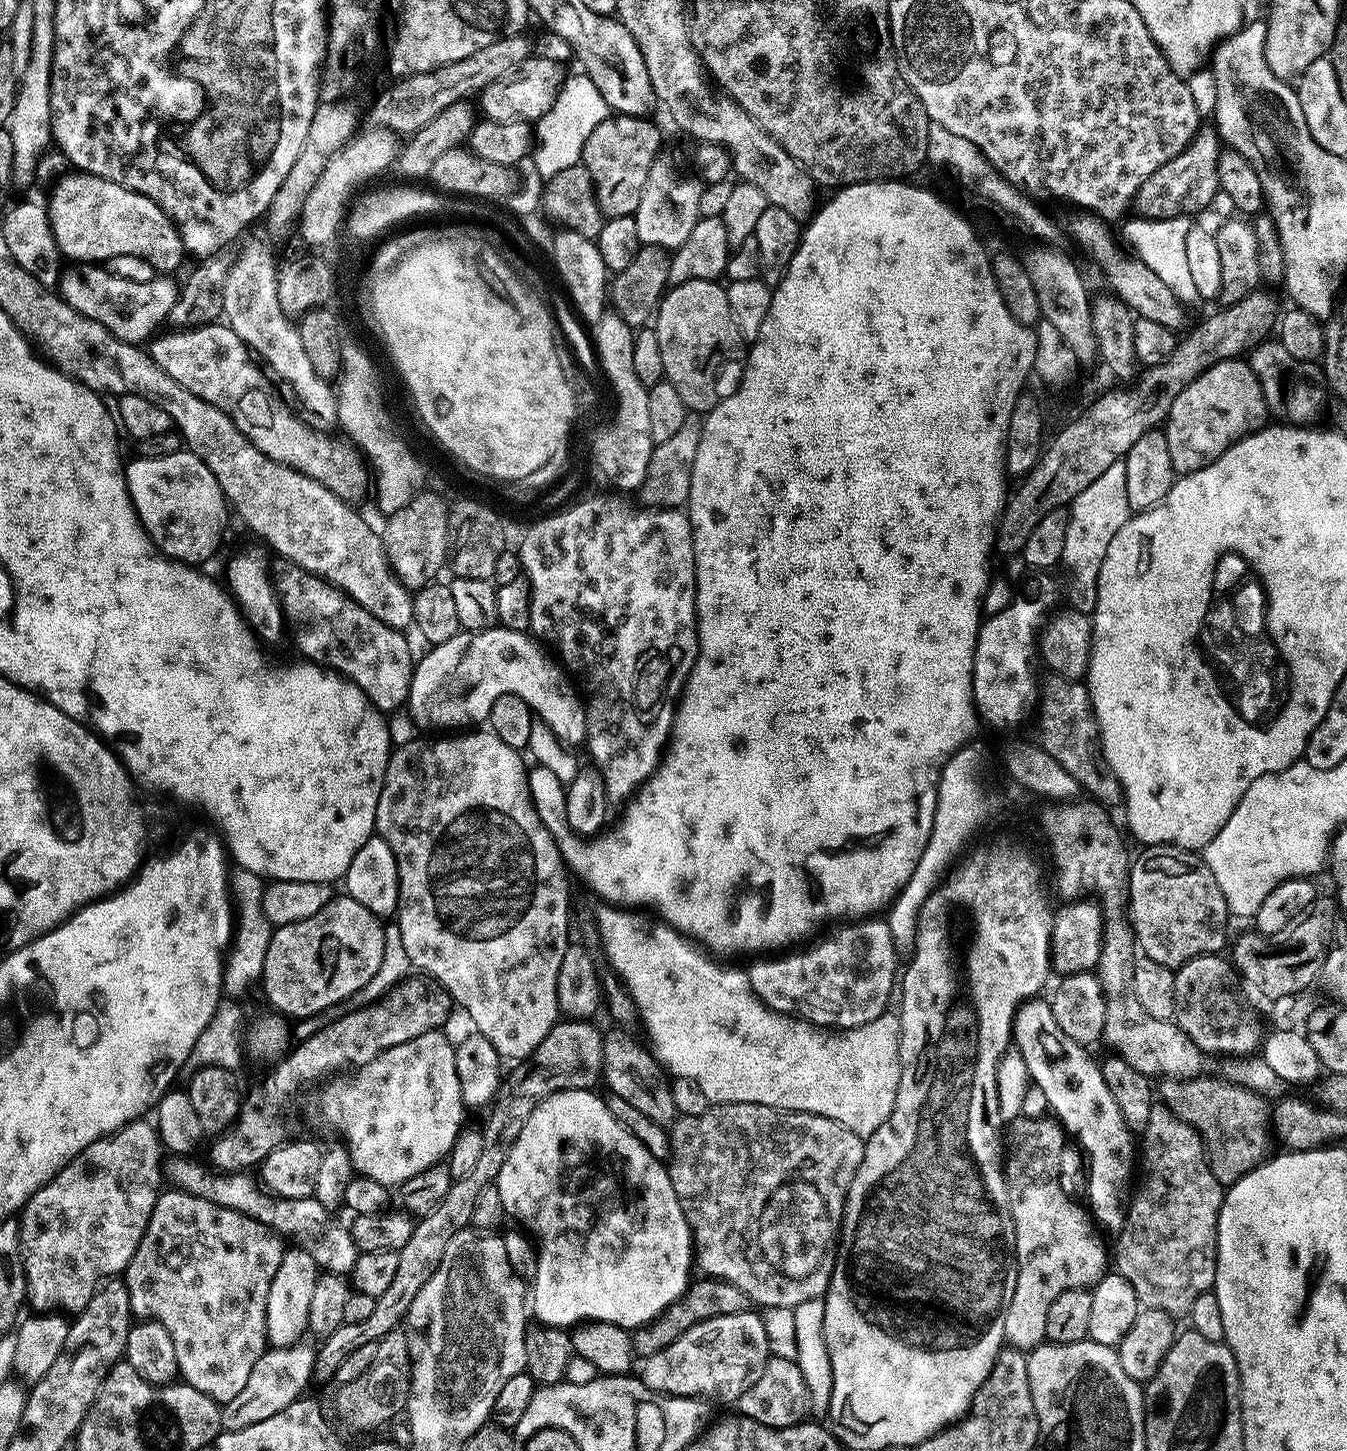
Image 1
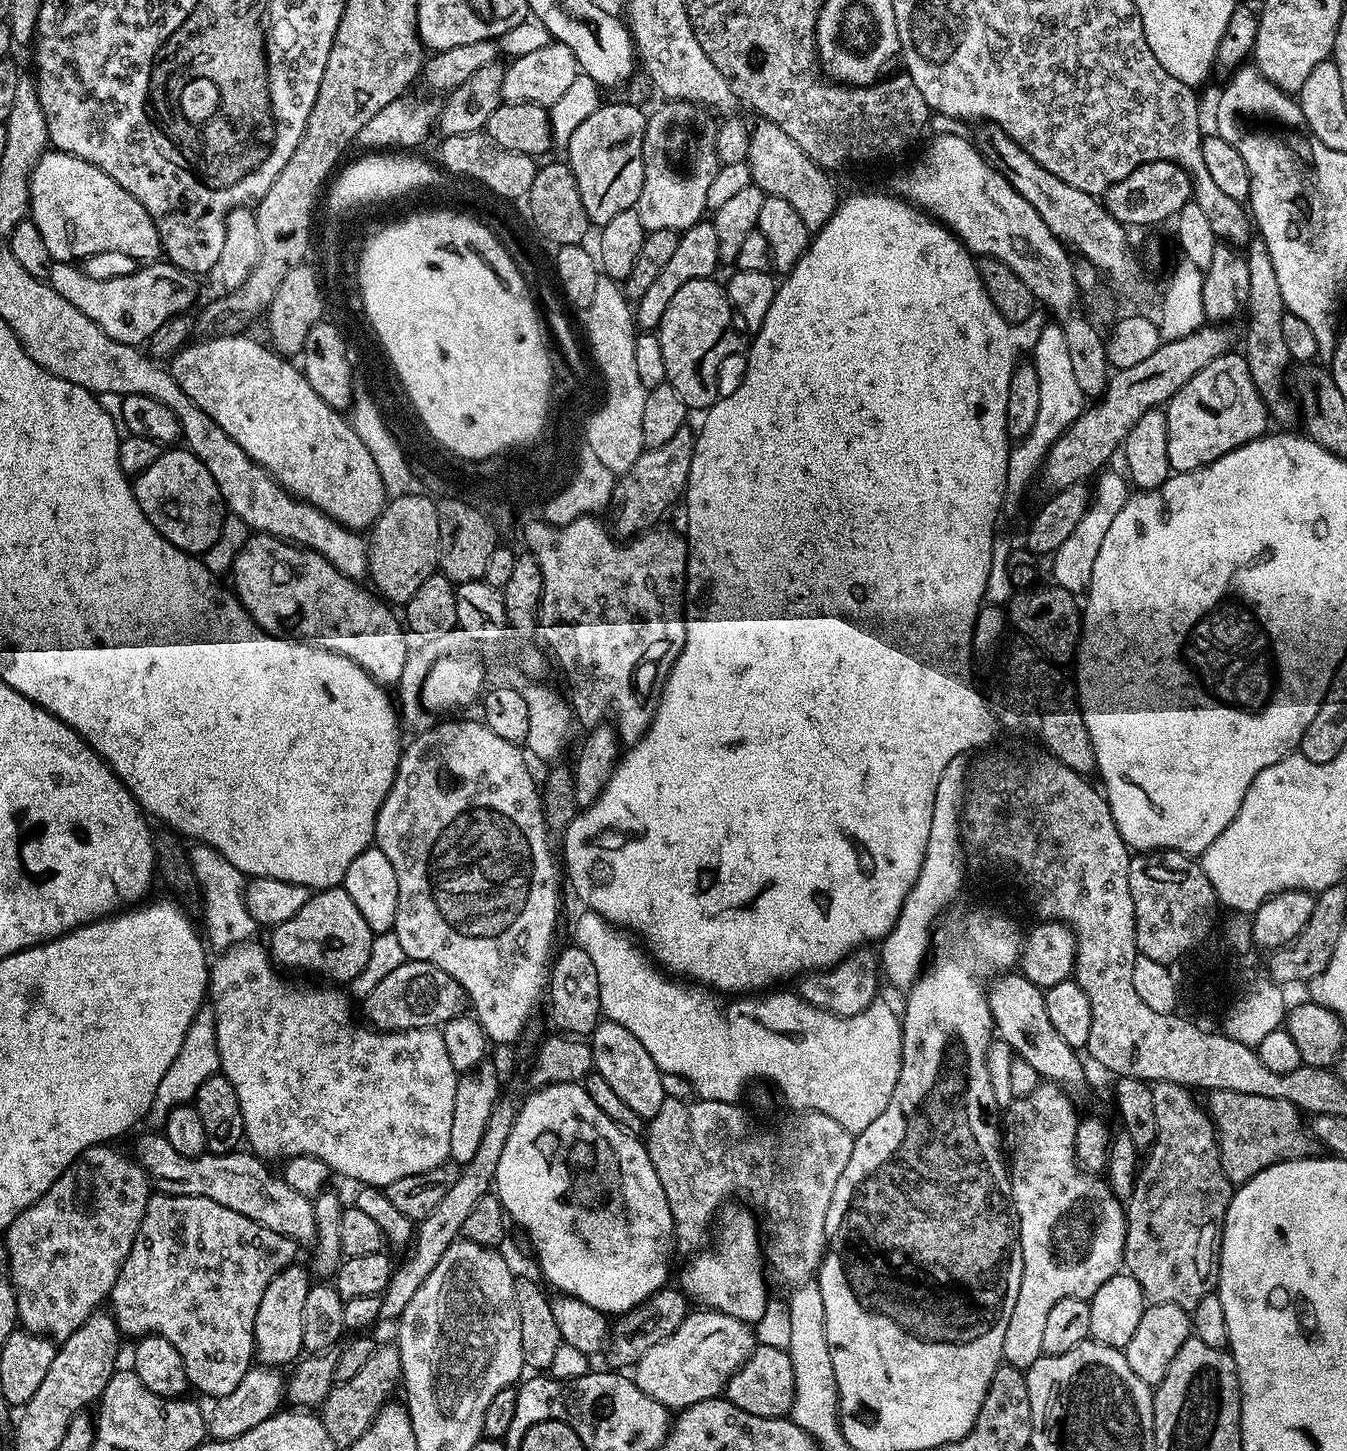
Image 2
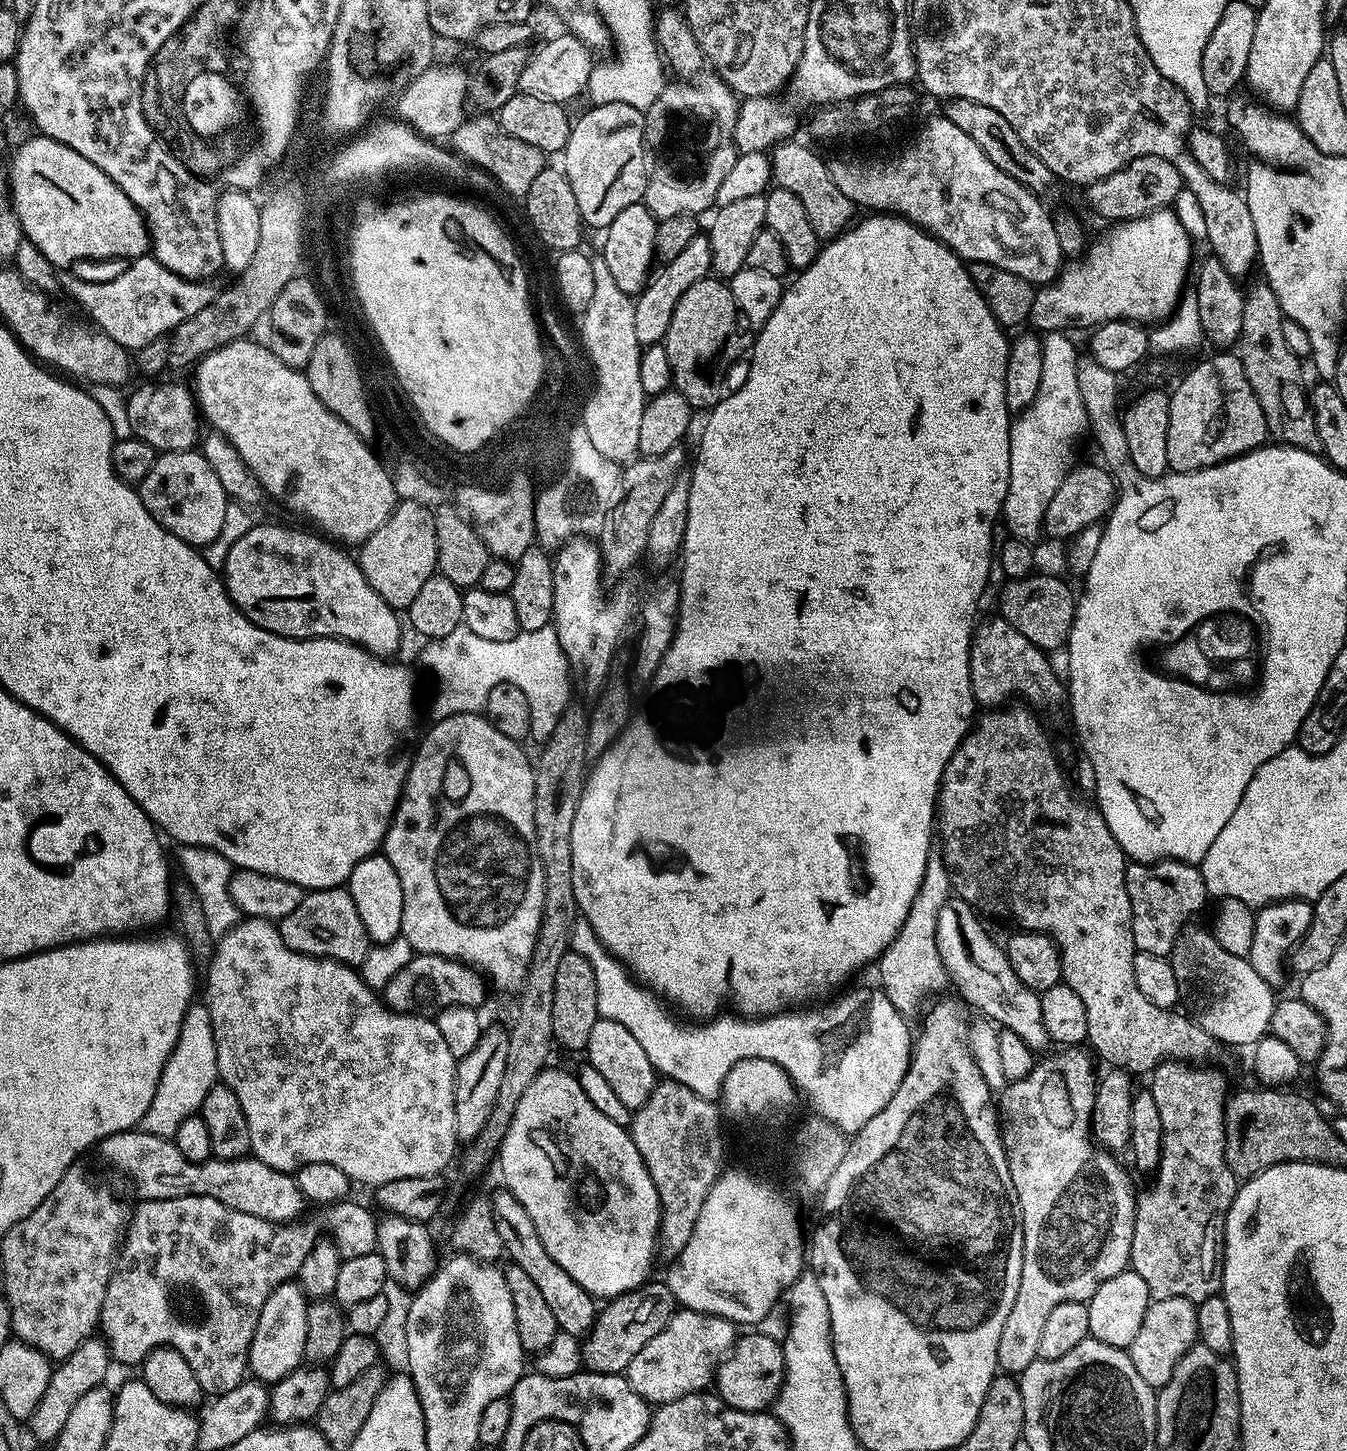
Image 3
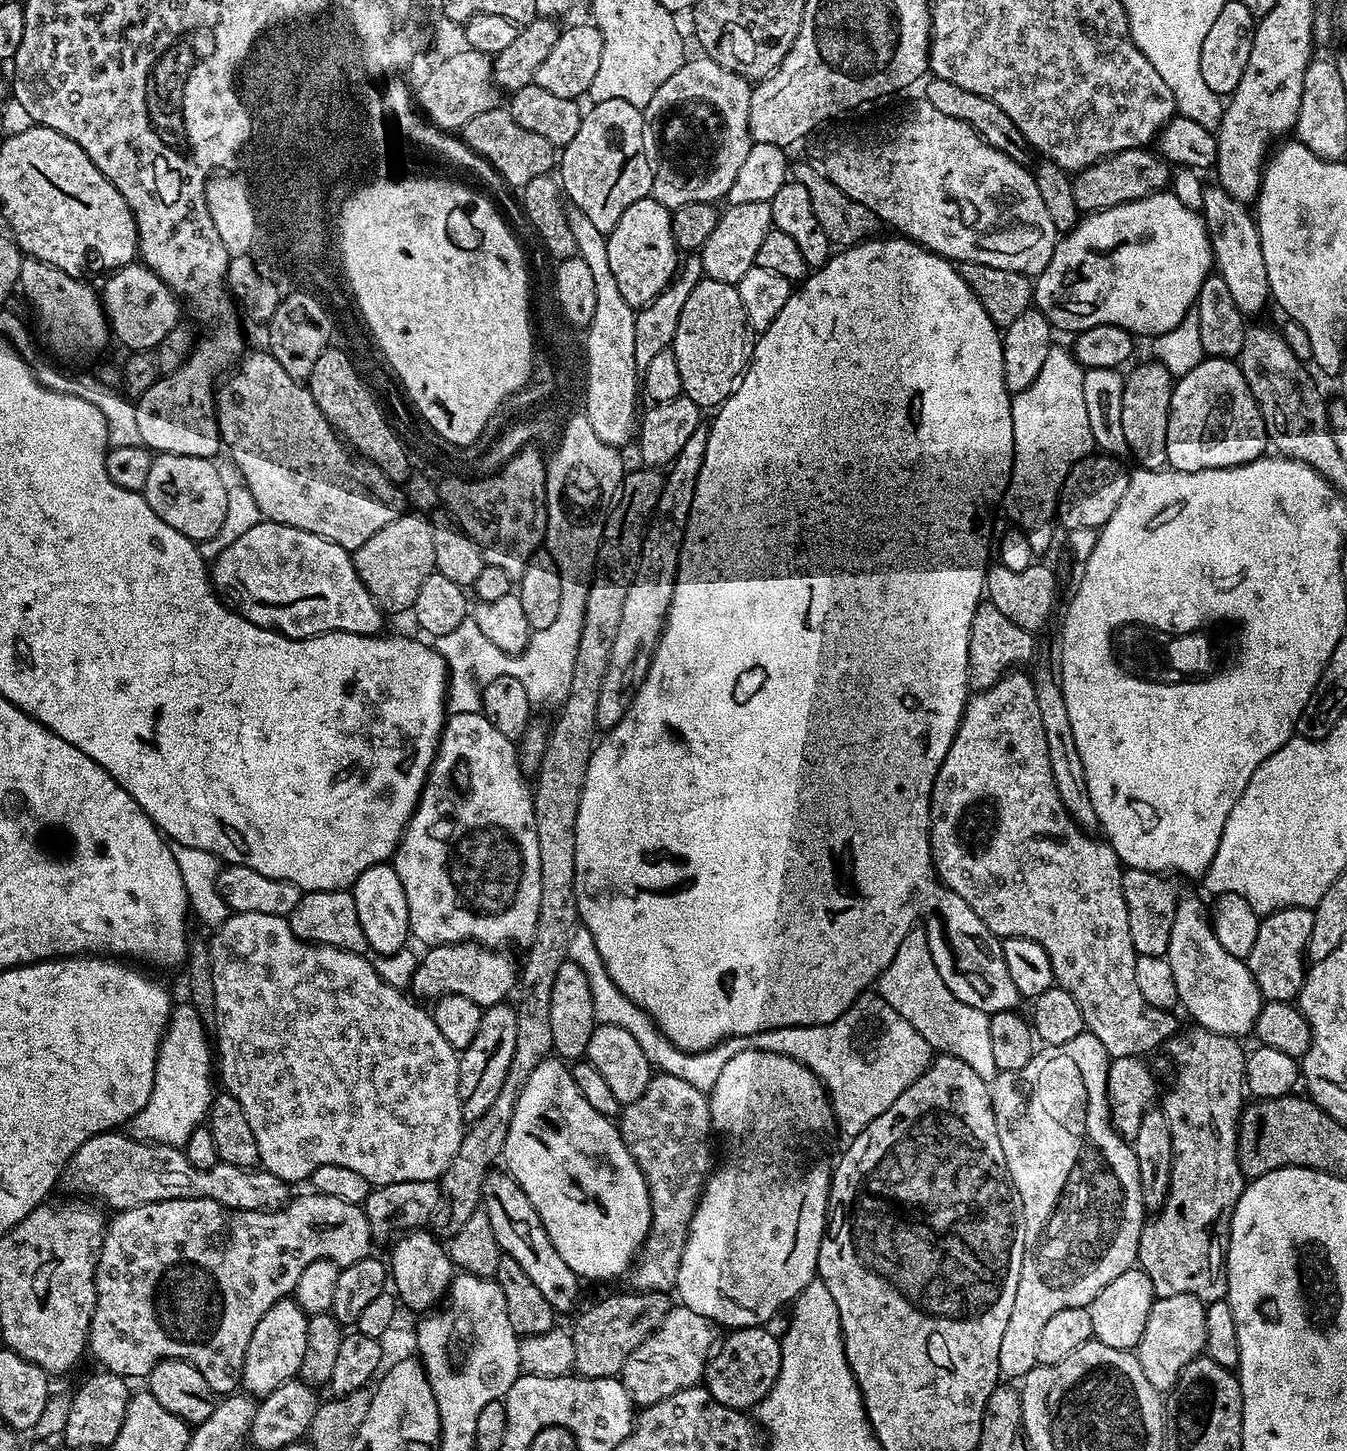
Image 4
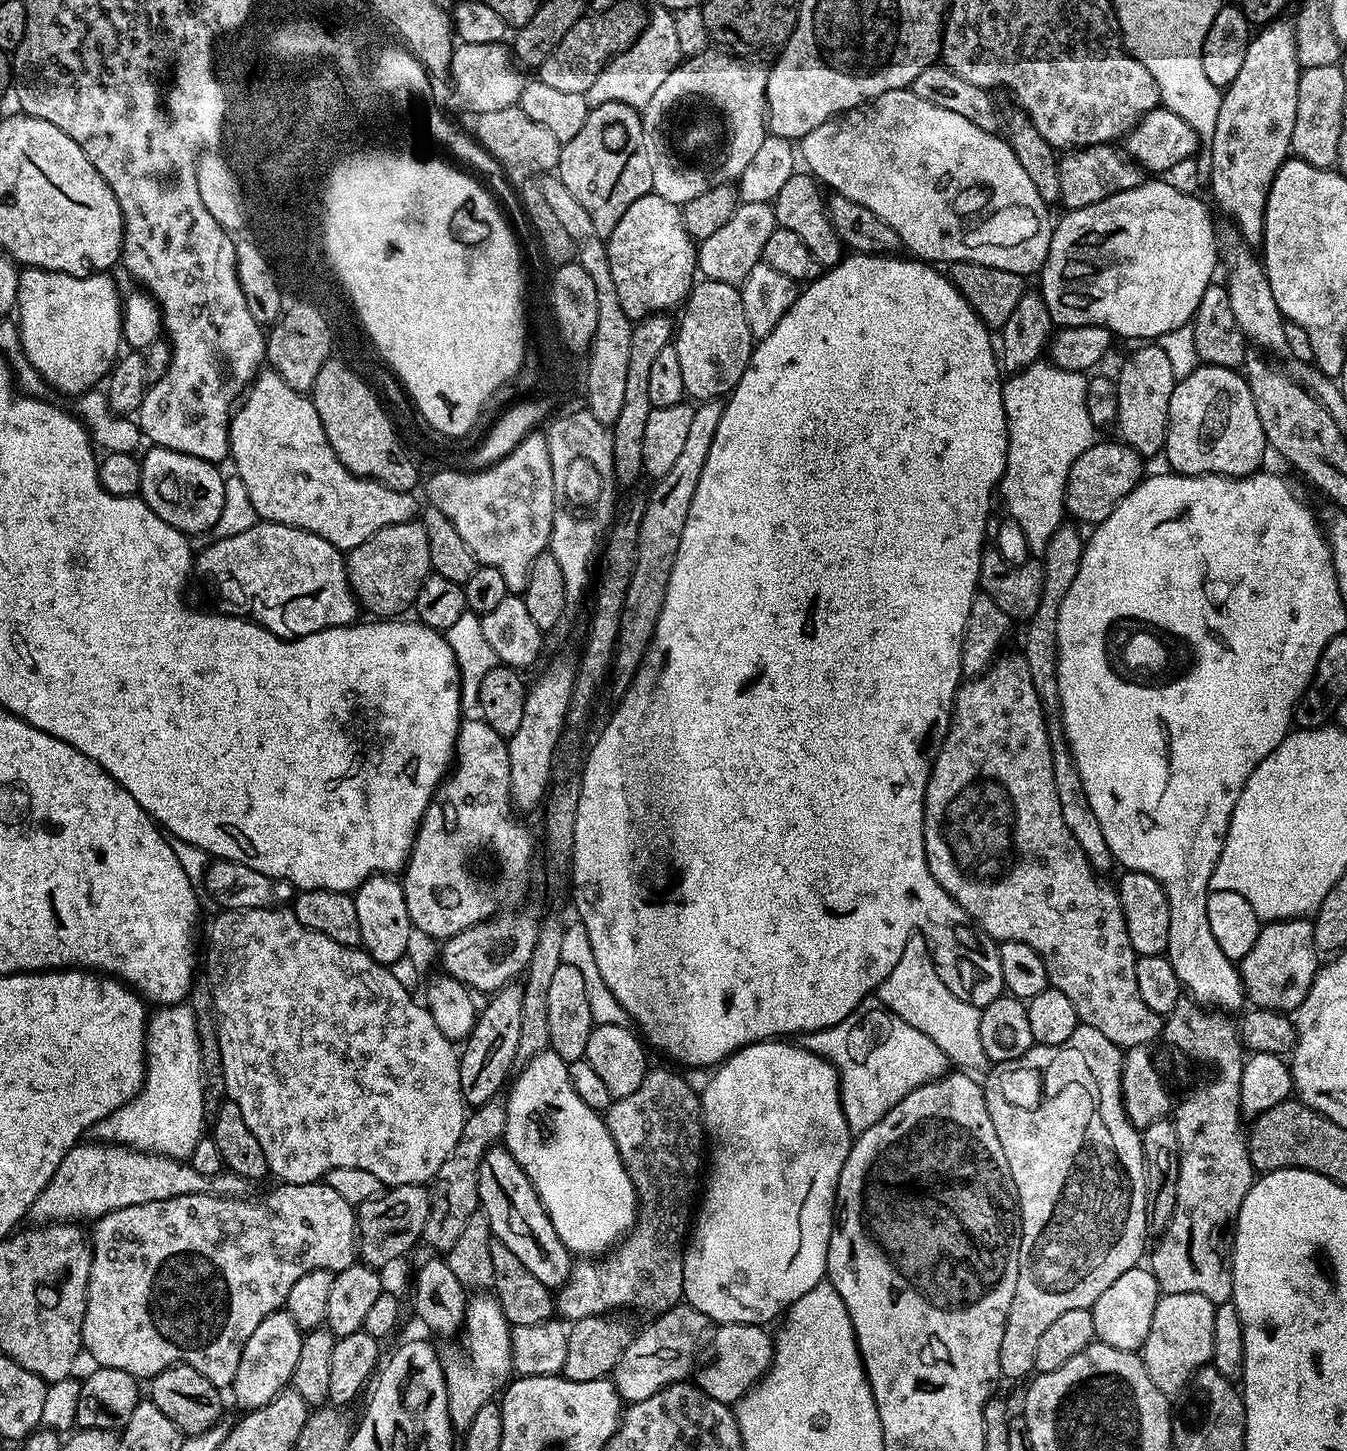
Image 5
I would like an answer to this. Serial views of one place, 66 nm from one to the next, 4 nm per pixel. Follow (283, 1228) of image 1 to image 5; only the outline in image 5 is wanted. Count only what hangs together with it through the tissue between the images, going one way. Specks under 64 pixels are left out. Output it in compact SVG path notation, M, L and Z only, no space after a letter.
M78 1142L62 1158L62 1166L54 1170L54 1178L46 1182L46 1190L34 1198L30 1206L27 1219L33 1225L42 1224L66 1224L69 1222L95 1221L101 1216L110 1214L114 1210L122 1210L126 1206L142 1206L146 1202L162 1202L166 1198L178 1198L186 1194L198 1194L199 1192L211 1192L213 1196L234 1196L243 1197L247 1188L250 1188L249 1181L243 1180L238 1174L230 1171L223 1171L217 1176L203 1176L198 1174L183 1160L175 1160L159 1152L142 1152L139 1148L126 1148L122 1144L110 1144L107 1142L91 1142L84 1144Z

